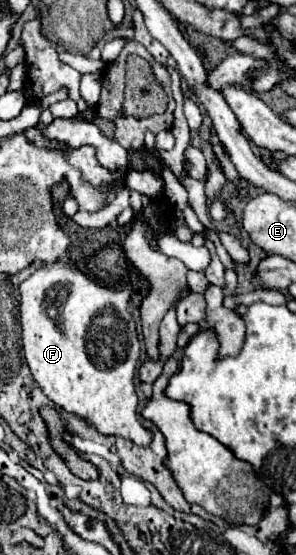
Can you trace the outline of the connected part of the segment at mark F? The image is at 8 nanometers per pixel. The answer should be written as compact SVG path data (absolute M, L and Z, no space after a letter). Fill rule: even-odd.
M72 260L56 262L50 268L36 270L30 278L20 284L20 320L24 354L30 372L44 394L62 410L86 418L102 434L116 434L132 440L138 446L152 442L152 432L138 420L136 406L138 394L134 386L134 372L140 358L140 342L136 334L134 316L128 310L132 286L128 282L116 286L104 286L94 278L88 278ZM56 308L58 318L50 318L48 310Z

